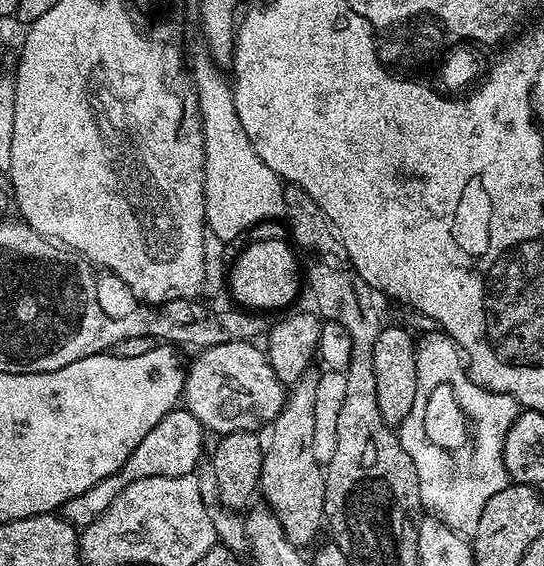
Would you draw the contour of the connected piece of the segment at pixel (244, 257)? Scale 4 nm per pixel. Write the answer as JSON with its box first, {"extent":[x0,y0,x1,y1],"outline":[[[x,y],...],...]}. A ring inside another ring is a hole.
{"extent":[227,238,297,312],"outline":[[[261,238],[258,242],[251,243],[238,256],[234,266],[232,263],[227,290],[228,293],[233,293],[233,298],[237,301],[234,303],[253,312],[265,312],[261,310],[277,310],[296,296],[297,258],[293,255],[294,247],[288,241],[285,242],[280,242],[277,238]]]}

